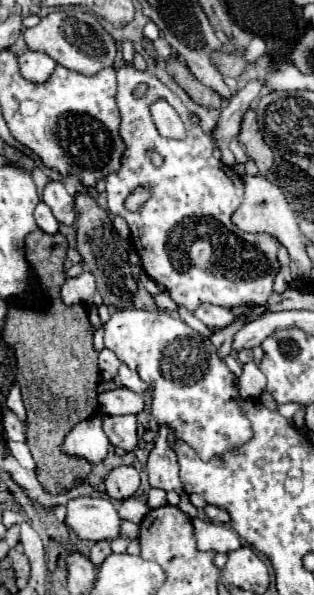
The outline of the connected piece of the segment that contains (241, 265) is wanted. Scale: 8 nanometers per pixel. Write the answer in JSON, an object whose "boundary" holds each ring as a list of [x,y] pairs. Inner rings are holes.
{"boundary":[[[122,63],[118,67],[116,101],[122,115],[120,133],[126,143],[126,153],[120,173],[106,177],[108,209],[128,223],[146,275],[188,311],[194,311],[200,303],[220,307],[266,303],[278,273],[278,241],[272,235],[244,233],[232,223],[232,213],[244,201],[242,177],[232,167],[214,159],[210,137],[198,125],[190,123],[190,113],[184,103],[152,73]],[[140,83],[146,83],[148,91],[136,99],[132,97],[132,89]],[[158,99],[166,99],[178,111],[188,131],[186,139],[174,141],[158,133],[150,115],[150,107]],[[148,151],[158,151],[164,157],[164,165],[154,167]],[[126,181],[148,181],[152,187],[152,197],[136,213],[124,209]]]}

